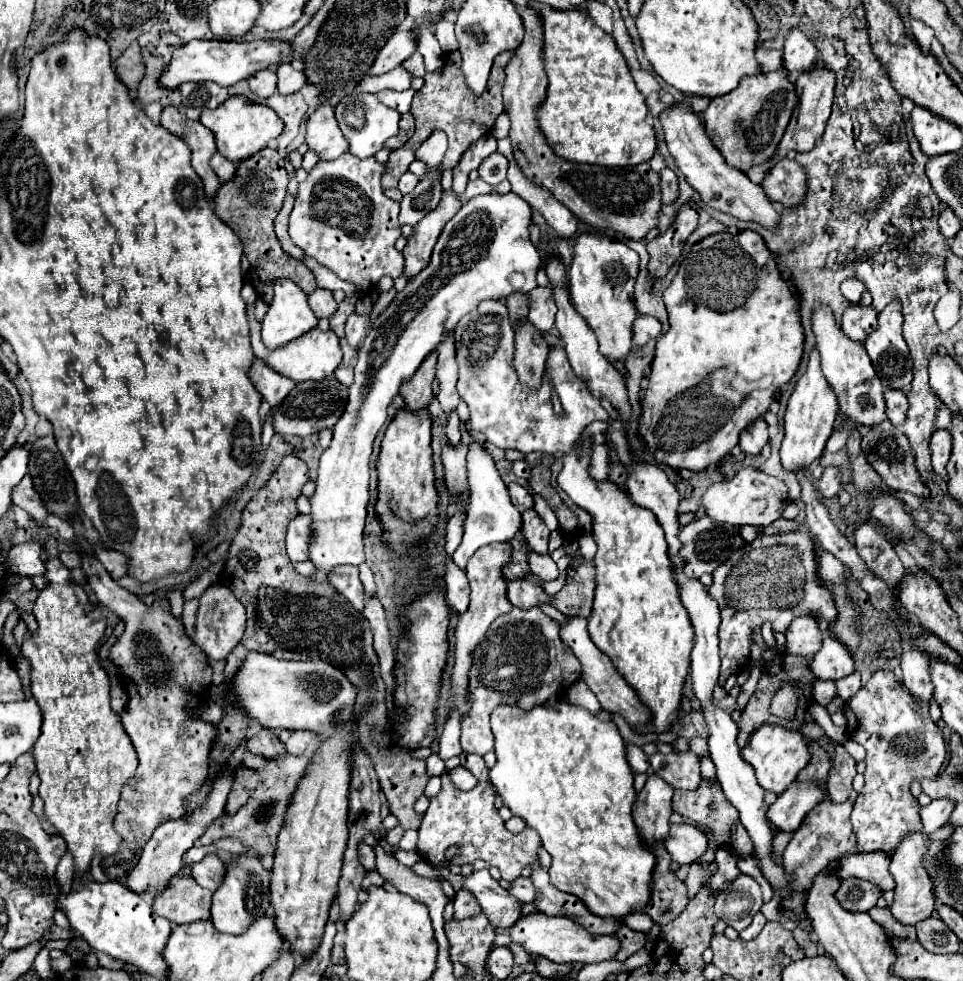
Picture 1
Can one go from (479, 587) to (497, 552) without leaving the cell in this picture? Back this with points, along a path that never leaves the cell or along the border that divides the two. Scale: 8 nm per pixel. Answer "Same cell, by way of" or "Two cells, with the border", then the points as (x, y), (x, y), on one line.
Same cell, by way of (487, 585)

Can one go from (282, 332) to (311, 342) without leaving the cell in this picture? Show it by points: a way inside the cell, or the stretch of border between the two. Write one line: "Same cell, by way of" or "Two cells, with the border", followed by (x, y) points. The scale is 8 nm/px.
Two cells, with the border (261, 323), (261, 340), (270, 351), (281, 349), (284, 345), (299, 340), (302, 335), (312, 332), (312, 329), (317, 328)

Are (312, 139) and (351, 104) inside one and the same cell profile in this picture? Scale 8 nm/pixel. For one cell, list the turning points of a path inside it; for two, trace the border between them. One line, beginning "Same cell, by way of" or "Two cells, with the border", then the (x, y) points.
Two cells, with the border (335, 108), (336, 121), (338, 122), (338, 125), (340, 126), (342, 133), (344, 133), (344, 135), (348, 138), (349, 141), (349, 152)

